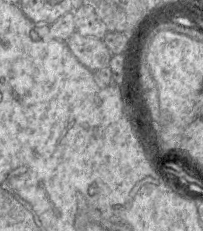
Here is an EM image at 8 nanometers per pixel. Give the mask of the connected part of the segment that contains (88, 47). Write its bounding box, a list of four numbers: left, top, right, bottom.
[65,31,112,70]

